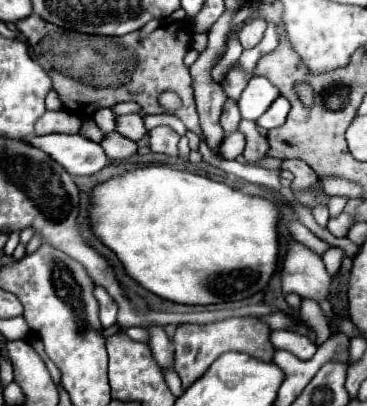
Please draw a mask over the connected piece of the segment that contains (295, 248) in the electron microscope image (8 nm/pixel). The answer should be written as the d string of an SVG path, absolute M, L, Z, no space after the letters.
M289 239L287 257L283 257L281 287L283 293L297 293L299 297L311 297L315 301L327 299L331 277L325 271L319 253L307 249L297 239Z

